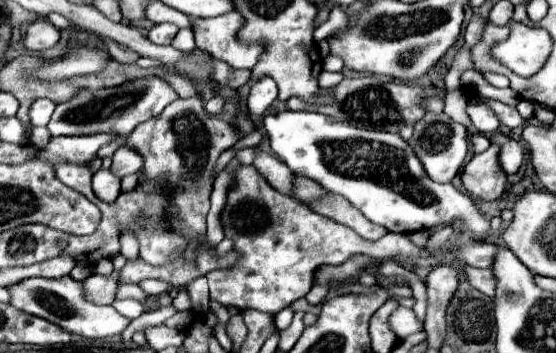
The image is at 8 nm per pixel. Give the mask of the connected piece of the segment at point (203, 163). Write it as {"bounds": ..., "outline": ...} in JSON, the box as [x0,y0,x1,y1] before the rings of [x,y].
{"bounds":[125,94,241,242],"outline":[[[195,94],[191,98],[177,98],[157,118],[137,126],[125,140],[125,144],[133,146],[145,158],[143,176],[139,182],[169,174],[171,182],[177,186],[169,214],[171,220],[177,222],[177,230],[181,230],[189,242],[191,238],[205,238],[205,212],[209,212],[209,194],[213,186],[211,172],[219,154],[231,148],[231,144],[235,146],[239,138],[241,136],[233,124],[207,116],[203,110],[203,96]]]}

